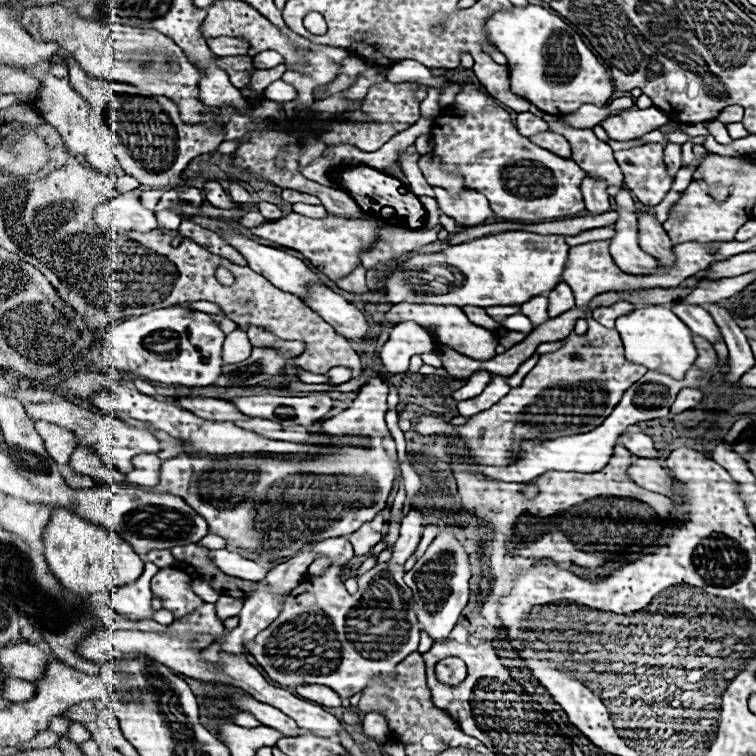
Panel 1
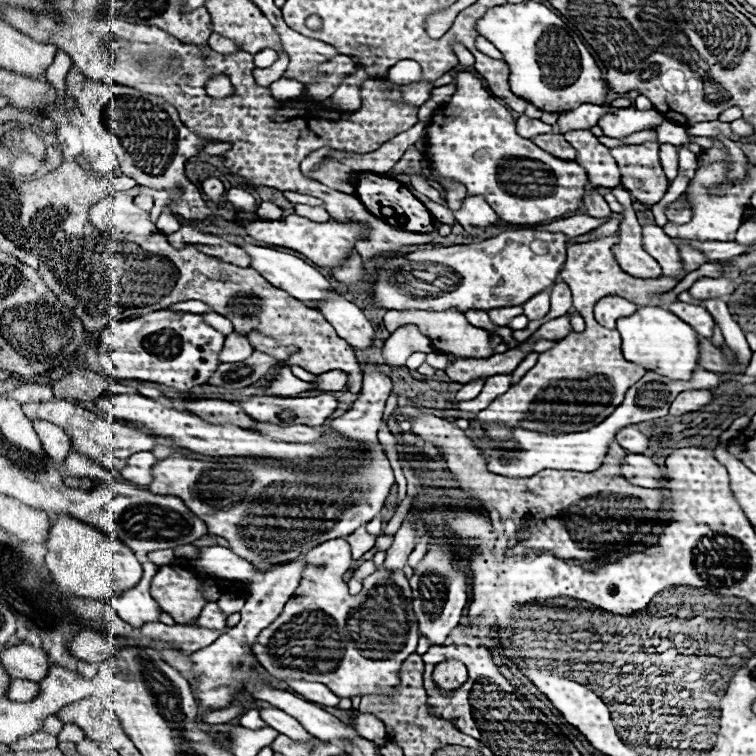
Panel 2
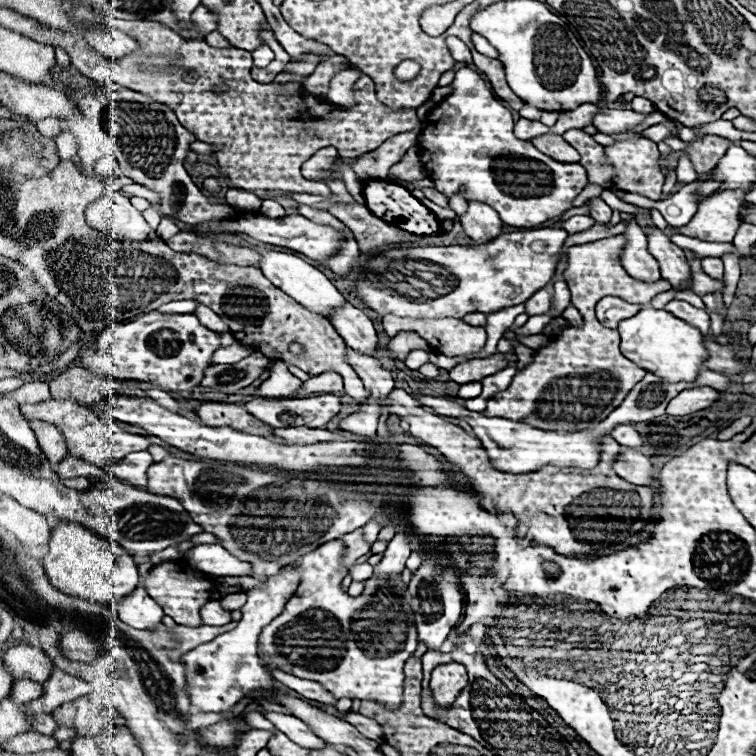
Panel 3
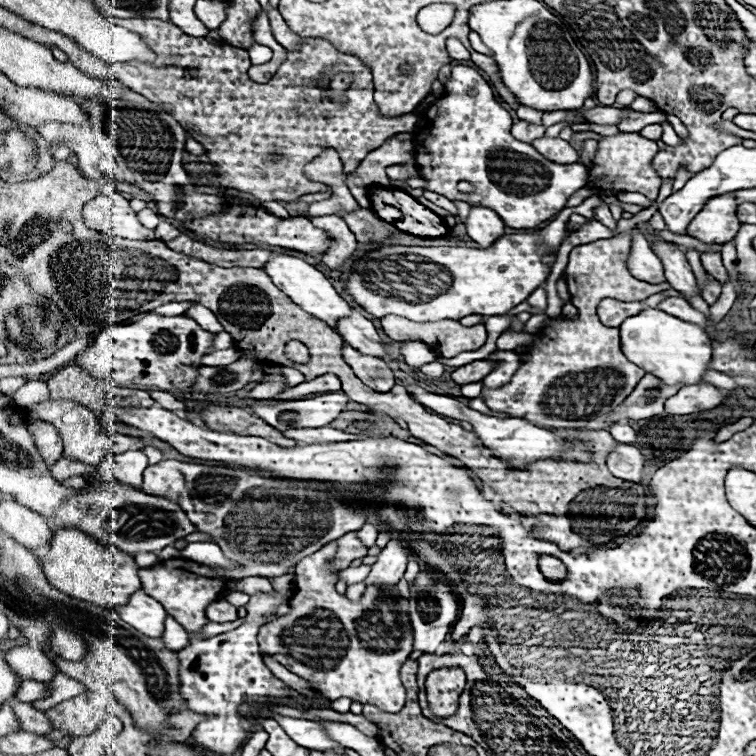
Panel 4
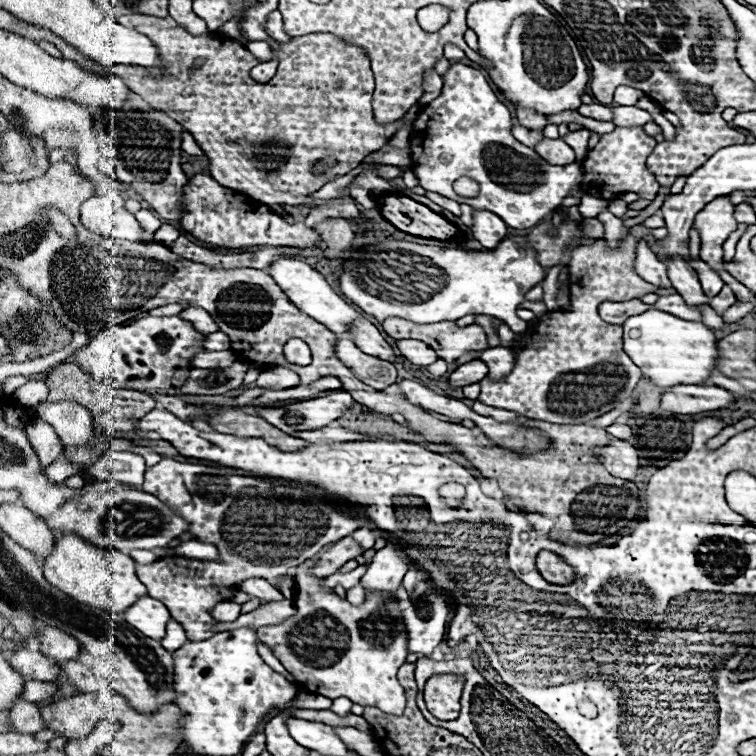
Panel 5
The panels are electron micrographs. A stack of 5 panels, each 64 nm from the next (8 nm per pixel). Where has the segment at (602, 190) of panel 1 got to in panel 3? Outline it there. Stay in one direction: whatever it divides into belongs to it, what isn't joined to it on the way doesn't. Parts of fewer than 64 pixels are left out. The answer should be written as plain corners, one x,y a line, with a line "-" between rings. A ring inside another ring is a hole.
590,198
588,204
590,204
590,216
592,216
598,224
608,224
608,222
610,222
612,210
610,210
610,206
608,206
604,200
600,200
600,198

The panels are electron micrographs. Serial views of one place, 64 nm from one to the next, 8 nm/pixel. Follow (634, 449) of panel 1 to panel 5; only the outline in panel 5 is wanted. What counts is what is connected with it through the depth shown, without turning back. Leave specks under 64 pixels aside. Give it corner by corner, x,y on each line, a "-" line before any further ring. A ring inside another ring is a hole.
614,422
614,424
608,426
608,434
612,434
612,436
618,438
618,440
628,440
628,438
632,436
632,430
630,430
630,426
626,426
626,424

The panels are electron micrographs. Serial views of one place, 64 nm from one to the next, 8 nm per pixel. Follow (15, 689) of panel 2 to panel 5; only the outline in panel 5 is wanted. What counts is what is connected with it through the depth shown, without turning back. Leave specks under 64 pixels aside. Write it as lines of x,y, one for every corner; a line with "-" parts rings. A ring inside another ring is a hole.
28,680
22,690
22,698
30,702
46,702
52,700
58,692
56,682
40,682
40,680

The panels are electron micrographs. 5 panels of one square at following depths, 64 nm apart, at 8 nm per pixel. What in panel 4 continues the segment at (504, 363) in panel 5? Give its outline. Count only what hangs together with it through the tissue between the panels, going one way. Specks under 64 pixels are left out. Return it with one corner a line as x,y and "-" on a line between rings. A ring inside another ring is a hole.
496,350
488,358
494,362
494,372
482,380
488,388
500,388
502,384
508,384
520,366
520,356
512,350

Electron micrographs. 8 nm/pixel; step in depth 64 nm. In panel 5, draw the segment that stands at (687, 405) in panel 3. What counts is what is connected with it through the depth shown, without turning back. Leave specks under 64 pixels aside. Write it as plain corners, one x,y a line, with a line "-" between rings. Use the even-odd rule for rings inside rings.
672,386
662,394
660,408
674,414
698,414
708,410
730,408
736,396
720,386

